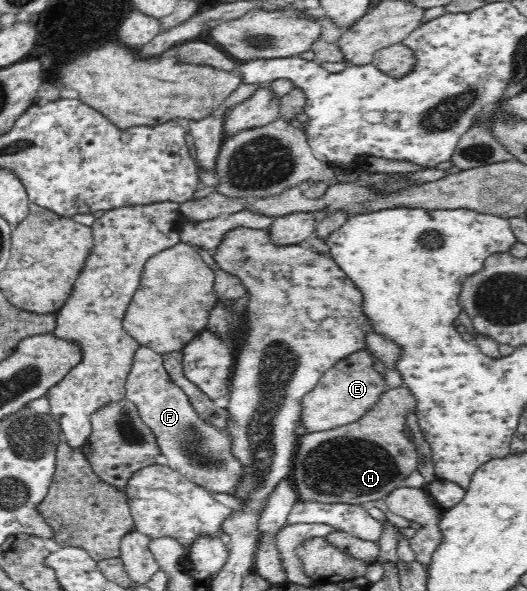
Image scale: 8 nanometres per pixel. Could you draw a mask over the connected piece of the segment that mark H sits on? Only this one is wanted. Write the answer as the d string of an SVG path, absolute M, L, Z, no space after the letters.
M405 385L389 389L371 410L367 410L359 420L349 424L321 432L310 432L301 435L289 476L298 493L300 501L321 502L325 504L363 505L366 502L377 501L389 495L394 489L400 488L407 478L419 466L419 454L415 444L405 435L405 420L409 414L415 413L415 395Z

